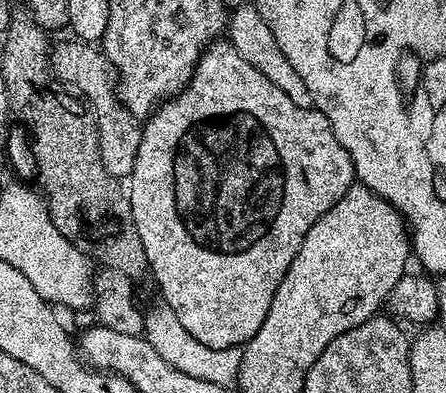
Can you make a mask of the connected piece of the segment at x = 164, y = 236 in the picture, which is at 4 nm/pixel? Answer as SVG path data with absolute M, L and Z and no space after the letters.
M218 39L206 49L199 59L193 77L188 85L175 97L161 102L144 122L139 143L139 155L135 155L135 167L127 178L127 196L131 215L135 219L135 231L139 231L139 239L143 239L143 251L148 272L153 273L157 285L161 288L164 304L178 316L179 322L199 343L215 349L244 346L263 327L263 319L267 319L267 311L271 307L271 299L275 299L275 291L279 283L283 283L283 275L287 275L287 267L291 267L291 259L299 251L307 231L323 214L331 211L339 199L354 185L355 174L351 155L335 139L335 131L331 131L331 123L327 115L318 109L299 107L284 91L279 91L267 75L262 75L235 51L228 39Z

